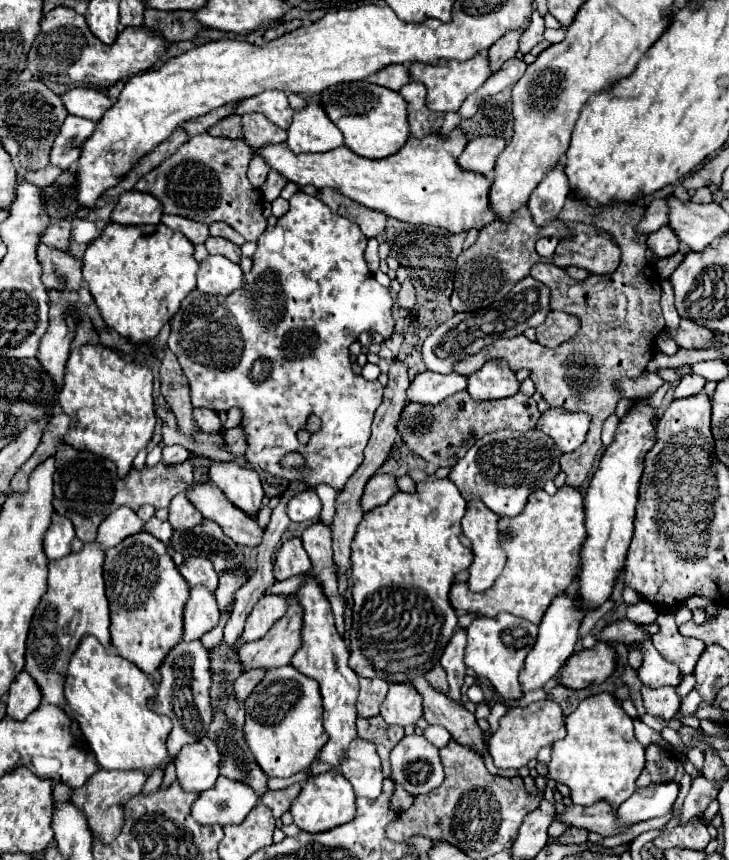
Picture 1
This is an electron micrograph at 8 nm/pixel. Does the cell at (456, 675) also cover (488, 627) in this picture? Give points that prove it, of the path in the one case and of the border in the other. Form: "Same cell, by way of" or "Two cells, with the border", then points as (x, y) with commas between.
Two cells, with the border (465, 629), (467, 644), (465, 645), (463, 659), (464, 664), (467, 667)

